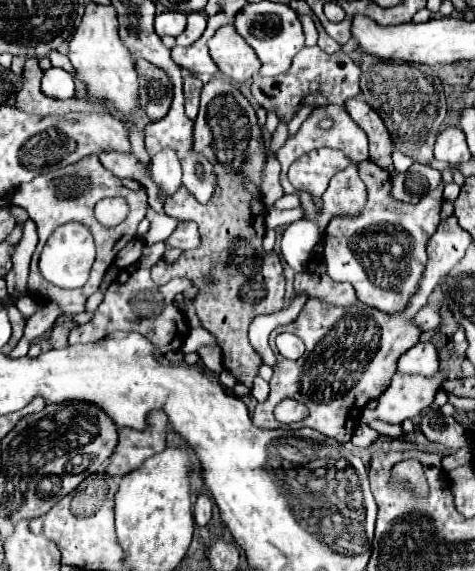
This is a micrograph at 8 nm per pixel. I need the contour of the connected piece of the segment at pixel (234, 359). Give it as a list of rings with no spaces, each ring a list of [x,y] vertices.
[[[213,77],[203,87],[201,109],[195,119],[195,149],[215,167],[219,181],[217,197],[201,205],[185,187],[181,187],[173,197],[165,199],[165,213],[175,219],[195,221],[199,225],[201,247],[183,251],[173,263],[161,259],[151,269],[151,277],[157,285],[163,285],[173,277],[187,277],[197,287],[203,285],[207,273],[217,279],[215,287],[209,287],[195,299],[195,313],[201,325],[217,337],[223,351],[223,367],[233,373],[239,383],[251,387],[263,361],[251,347],[247,329],[257,315],[285,309],[285,277],[279,257],[275,253],[267,255],[261,247],[265,237],[265,207],[243,189],[245,179],[253,179],[257,185],[261,183],[261,169],[265,163],[257,115],[251,103],[227,79]]]

